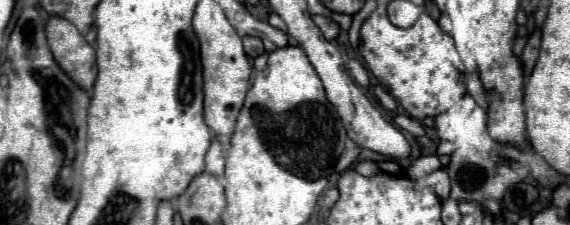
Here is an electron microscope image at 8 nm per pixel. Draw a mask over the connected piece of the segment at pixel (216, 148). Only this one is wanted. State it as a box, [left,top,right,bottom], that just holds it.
[205,137,225,177]

